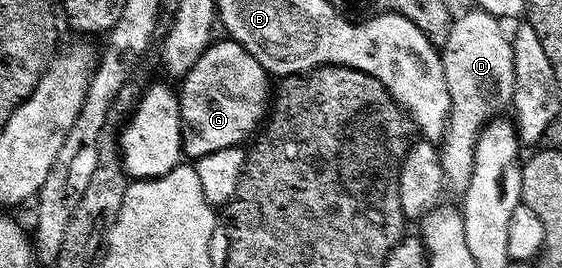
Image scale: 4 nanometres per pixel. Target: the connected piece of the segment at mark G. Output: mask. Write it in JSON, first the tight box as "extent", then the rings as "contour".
{"extent":[178,38,269,160],"contour":[[[230,38],[212,41],[182,77],[178,98],[182,122],[182,153],[198,160],[205,155],[239,146],[258,129],[267,112],[269,76],[243,45]]]}

